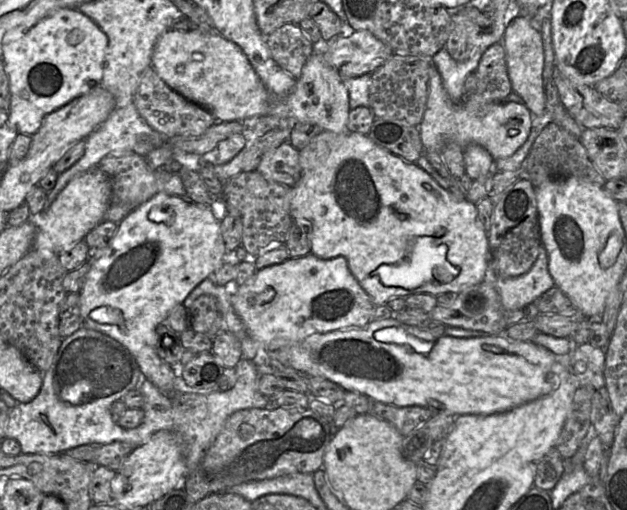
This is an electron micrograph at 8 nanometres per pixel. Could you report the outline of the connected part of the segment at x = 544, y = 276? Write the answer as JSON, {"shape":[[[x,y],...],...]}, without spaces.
{"shape":[[[543,245],[532,267],[517,277],[495,276],[495,287],[506,312],[534,303],[543,293],[555,286],[548,271],[548,255]]]}

